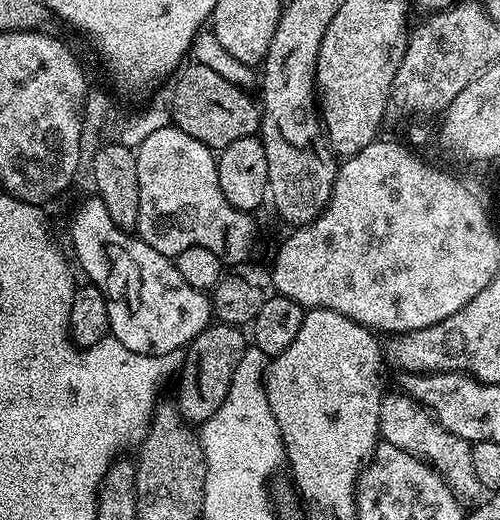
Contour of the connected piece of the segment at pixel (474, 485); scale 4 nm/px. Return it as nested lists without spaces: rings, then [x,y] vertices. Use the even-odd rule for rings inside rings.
[[[401,391],[386,392],[379,407],[379,427],[384,444],[394,445],[408,453],[414,453],[437,472],[454,493],[462,498],[482,492],[479,479],[475,479],[475,467],[471,463],[472,444],[459,435],[444,429],[420,401],[413,400]],[[465,496],[465,497],[464,497]]]

